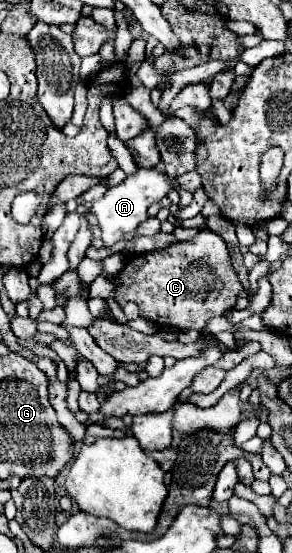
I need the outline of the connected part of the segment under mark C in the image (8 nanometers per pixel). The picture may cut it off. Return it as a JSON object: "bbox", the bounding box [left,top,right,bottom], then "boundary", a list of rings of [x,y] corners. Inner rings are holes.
{"bbox":[105,229,243,329],"boundary":[[[201,229],[193,239],[173,243],[143,255],[127,257],[123,271],[105,275],[115,287],[115,301],[123,309],[129,301],[139,307],[139,315],[159,327],[203,329],[211,317],[233,309],[243,289],[239,277],[229,261],[225,241],[209,229]],[[185,321],[185,329],[179,325]]]}

